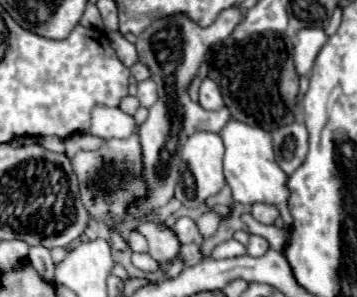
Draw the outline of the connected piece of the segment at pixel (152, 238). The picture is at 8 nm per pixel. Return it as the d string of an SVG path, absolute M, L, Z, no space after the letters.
M141 224L137 226L137 230L149 238L149 248L157 248L157 252L161 252L163 256L177 256L179 242L173 232L161 232L157 224Z

